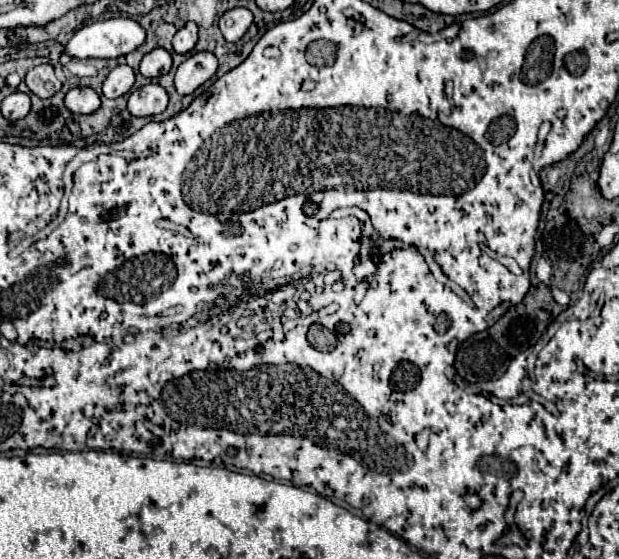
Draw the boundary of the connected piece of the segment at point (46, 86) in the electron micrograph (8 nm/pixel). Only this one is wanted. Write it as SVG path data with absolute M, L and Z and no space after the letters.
M40 64L30 68L26 72L24 82L30 88L30 92L34 92L38 98L50 98L50 94L56 94L62 86L50 64Z

